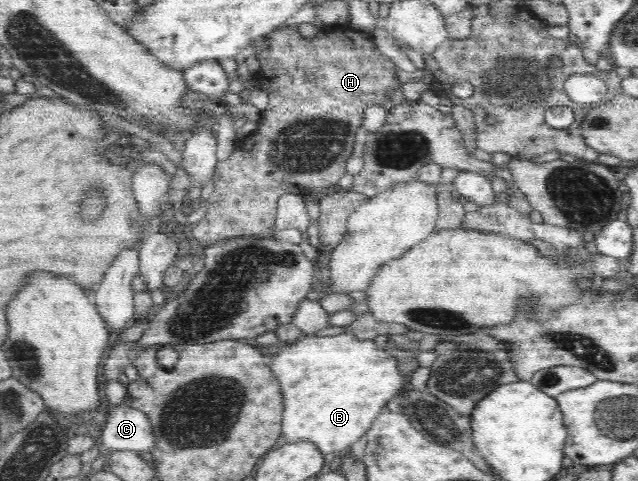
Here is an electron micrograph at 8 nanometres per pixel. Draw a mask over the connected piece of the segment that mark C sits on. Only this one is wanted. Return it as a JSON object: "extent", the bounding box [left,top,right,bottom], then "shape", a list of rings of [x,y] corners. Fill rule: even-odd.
{"extent":[99,400,156,453],"shape":[[[125,400],[124,403],[120,403],[120,405],[116,408],[112,406],[111,409],[113,410],[109,411],[108,406],[108,411],[106,411],[106,413],[109,413],[109,415],[106,417],[106,425],[104,425],[101,439],[99,441],[99,443],[102,445],[103,450],[106,450],[108,452],[114,450],[130,450],[136,453],[150,453],[150,451],[154,451],[154,447],[156,447],[156,436],[152,434],[152,424],[150,424],[150,420],[145,413],[142,413],[137,409],[132,409],[127,404],[127,400]]]}

